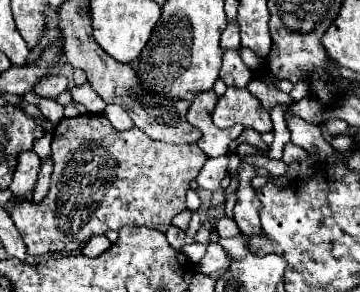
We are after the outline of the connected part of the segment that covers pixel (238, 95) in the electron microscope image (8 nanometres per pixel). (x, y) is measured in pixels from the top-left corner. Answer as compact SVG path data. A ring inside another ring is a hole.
M238 87L226 89L226 93L218 99L214 107L212 119L216 127L230 127L240 123L244 127L252 127L258 133L272 131L270 113L248 89Z

